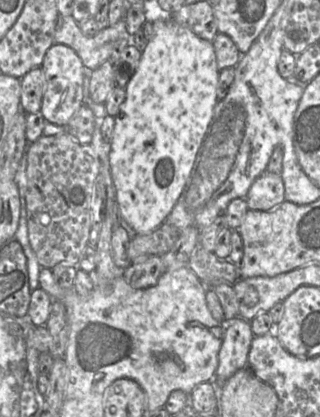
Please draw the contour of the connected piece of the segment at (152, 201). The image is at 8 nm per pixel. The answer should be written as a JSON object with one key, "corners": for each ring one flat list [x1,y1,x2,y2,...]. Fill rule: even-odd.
{"corners":[[156,20,152,25,153,38,142,51,138,67,125,87,125,100,115,116,109,153,119,212,138,235,160,227,181,195,213,118,220,73,213,41,198,37,173,20]]}

